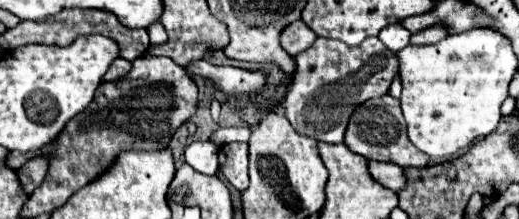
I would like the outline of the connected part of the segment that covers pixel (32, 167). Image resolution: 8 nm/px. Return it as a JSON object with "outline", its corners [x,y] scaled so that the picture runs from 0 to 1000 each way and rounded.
{"outline":[[[75,708],[75,717],[64,717],[60,735],[52,735],[40,772],[37,772],[37,817],[48,854],[52,881],[64,881],[75,836],[87,817],[91,799],[91,772],[94,772],[94,708]]]}

